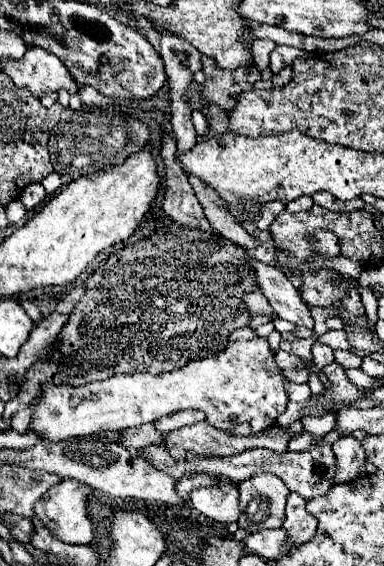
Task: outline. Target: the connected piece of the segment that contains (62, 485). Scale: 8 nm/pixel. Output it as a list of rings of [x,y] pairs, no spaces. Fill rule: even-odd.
[[[61,480],[57,486],[51,486],[47,494],[35,504],[35,514],[43,520],[43,524],[67,544],[89,544],[93,538],[93,526],[87,516],[87,496],[91,490],[77,480]]]

